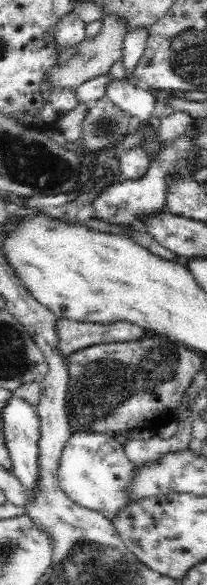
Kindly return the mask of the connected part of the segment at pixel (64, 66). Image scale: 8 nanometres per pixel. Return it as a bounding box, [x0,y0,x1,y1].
[45,16,127,88]

